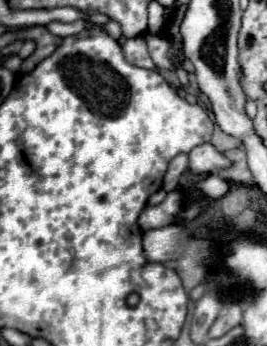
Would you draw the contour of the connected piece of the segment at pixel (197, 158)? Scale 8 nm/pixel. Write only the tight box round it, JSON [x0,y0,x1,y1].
[188,143,232,175]

